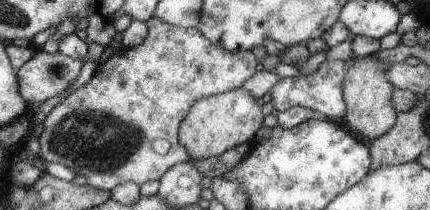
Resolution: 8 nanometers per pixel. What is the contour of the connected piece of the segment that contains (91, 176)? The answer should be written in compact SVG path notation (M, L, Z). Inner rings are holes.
M155 16L146 22L146 26L148 27L148 34L143 44L133 48L122 48L103 64L97 65L89 82L73 91L69 97L65 97L42 121L43 132L40 135L42 158L50 163L54 162L67 166L75 174L86 177L91 186L101 190L108 190L110 193L116 186L129 181L136 182L138 185L145 184L149 180L159 181L170 168L191 159L189 151L180 143L180 126L185 117L190 113L193 105L203 97L210 97L243 87L256 74L259 70L257 66L261 63L259 60L260 56L253 49L231 52L225 47L209 40L209 37L206 37L199 27L178 27Z

